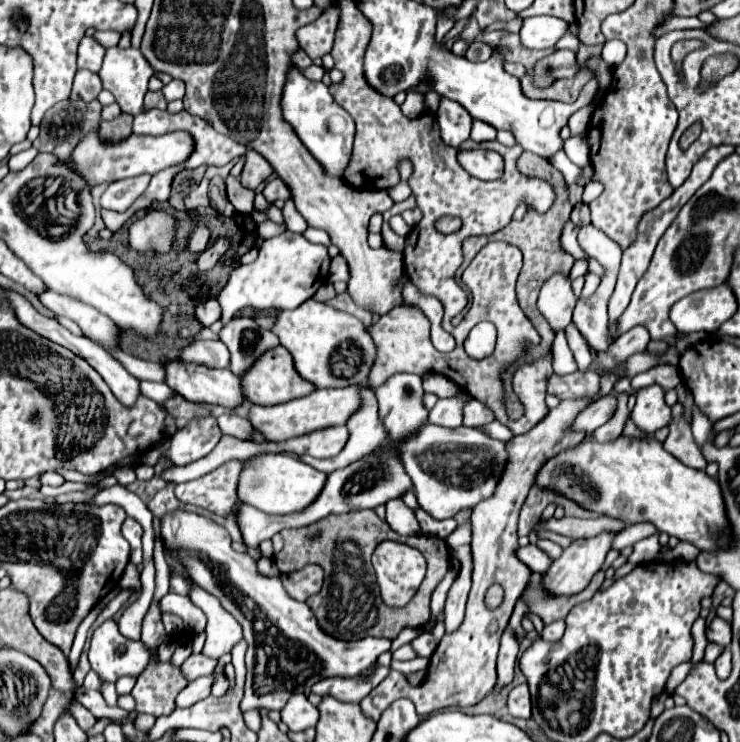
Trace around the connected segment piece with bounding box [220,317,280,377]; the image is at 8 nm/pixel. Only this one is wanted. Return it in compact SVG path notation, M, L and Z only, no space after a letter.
M250 317L230 319L220 331L220 339L230 351L230 371L238 377L244 377L266 351L280 345L280 339L270 329L262 329Z

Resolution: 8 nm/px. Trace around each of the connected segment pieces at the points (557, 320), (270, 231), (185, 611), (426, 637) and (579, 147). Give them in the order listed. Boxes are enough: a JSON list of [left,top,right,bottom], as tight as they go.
[[537,271,576,329],[258,223,286,237],[158,593,206,633],[410,633,437,658],[564,131,590,167]]

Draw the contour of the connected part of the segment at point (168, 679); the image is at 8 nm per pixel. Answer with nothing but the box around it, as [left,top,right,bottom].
[132,657,188,717]

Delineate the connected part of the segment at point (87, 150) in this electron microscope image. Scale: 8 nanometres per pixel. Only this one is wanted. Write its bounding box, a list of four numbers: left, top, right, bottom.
[74,131,194,187]

